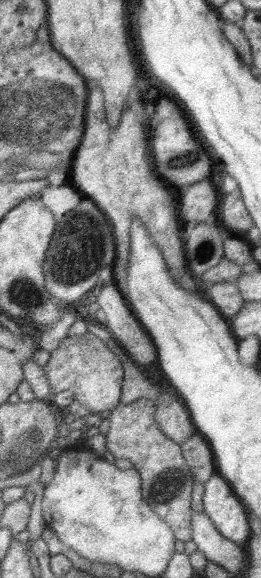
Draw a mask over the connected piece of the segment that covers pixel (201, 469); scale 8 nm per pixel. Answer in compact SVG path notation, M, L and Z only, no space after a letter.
M195 434L187 438L187 442L181 444L181 450L183 450L183 458L187 466L191 468L193 480L197 480L199 484L205 484L217 472L213 462L213 452L203 436Z

